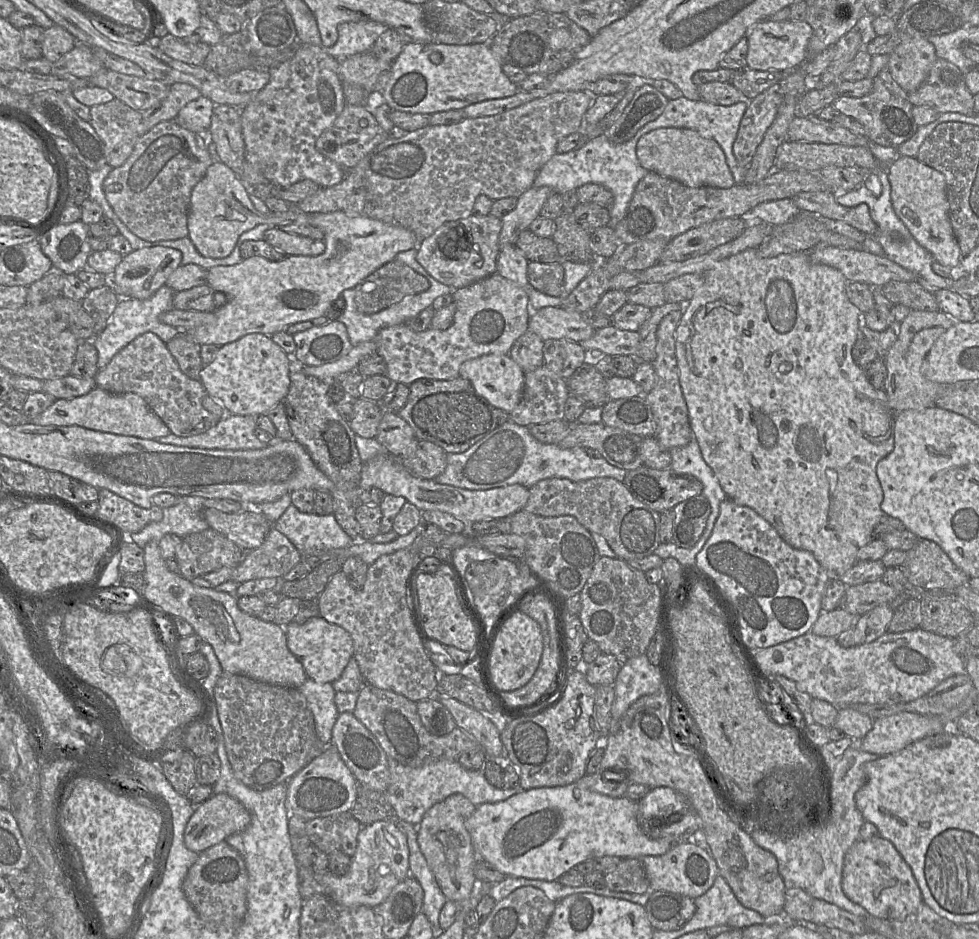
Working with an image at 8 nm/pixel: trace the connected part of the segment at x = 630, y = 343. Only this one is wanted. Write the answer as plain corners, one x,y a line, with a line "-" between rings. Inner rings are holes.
613,325
595,330
591,338
580,342
585,351
600,350
609,356
636,356
639,349
639,332
620,330

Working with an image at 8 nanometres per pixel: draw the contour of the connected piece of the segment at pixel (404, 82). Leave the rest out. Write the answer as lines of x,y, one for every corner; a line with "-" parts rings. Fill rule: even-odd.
410,42
404,45
401,53
392,62
390,79
379,95
379,99
392,110
432,115
437,112
464,109
485,100
510,97
515,95
519,88
504,74
502,65
503,62
493,53
489,43
449,45
-
432,53
442,55
441,63
434,64
430,60

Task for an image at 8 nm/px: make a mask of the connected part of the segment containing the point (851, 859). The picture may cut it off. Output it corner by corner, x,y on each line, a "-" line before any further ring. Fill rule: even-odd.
881,836
858,839
851,845
844,856
841,886
851,901
878,918
904,920
920,912
924,904
911,867
895,846

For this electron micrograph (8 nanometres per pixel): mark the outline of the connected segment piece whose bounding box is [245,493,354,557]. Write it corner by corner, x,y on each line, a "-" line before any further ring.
290,493
272,502
265,502
258,506
245,506
258,508
273,524
273,527
285,535
298,549
303,557
330,550
345,548
354,542
337,523
333,514
317,515
315,512
300,512
292,503

